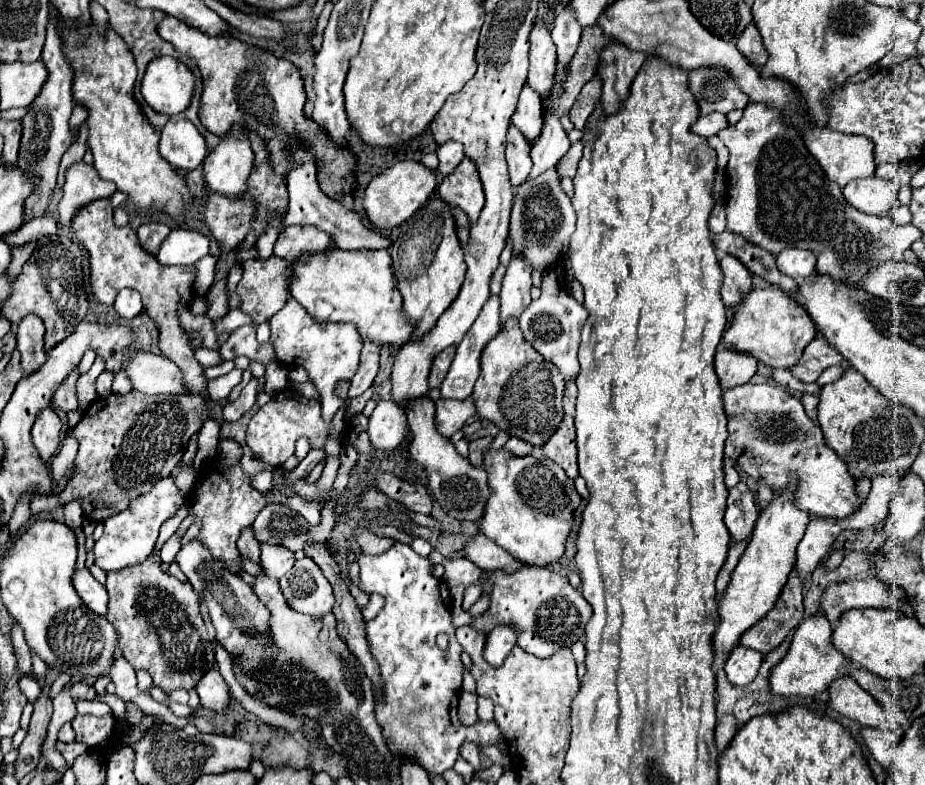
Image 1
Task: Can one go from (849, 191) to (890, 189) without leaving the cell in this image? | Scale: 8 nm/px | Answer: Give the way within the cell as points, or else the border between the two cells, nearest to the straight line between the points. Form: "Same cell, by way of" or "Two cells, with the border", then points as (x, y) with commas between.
Same cell, by way of (868, 197)

